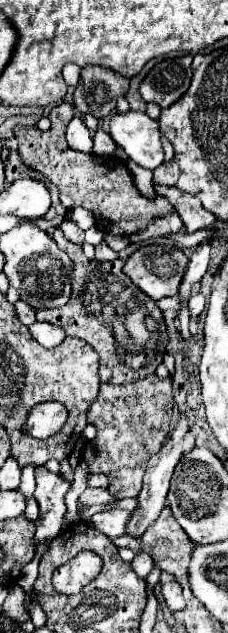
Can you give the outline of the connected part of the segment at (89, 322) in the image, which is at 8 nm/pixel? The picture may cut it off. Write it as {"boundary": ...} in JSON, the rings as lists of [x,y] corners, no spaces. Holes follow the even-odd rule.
{"boundary":[[[54,227],[52,239],[62,251],[68,253],[74,263],[72,295],[64,307],[36,311],[36,319],[54,323],[66,331],[66,337],[80,337],[82,341],[92,345],[100,355],[100,365],[112,371],[110,383],[130,383],[154,373],[162,363],[168,345],[166,325],[156,301],[152,301],[130,281],[128,275],[124,275],[122,259],[110,263],[86,259],[82,247],[66,241],[58,227]],[[140,355],[142,361],[140,365],[136,365],[134,359]]]}

